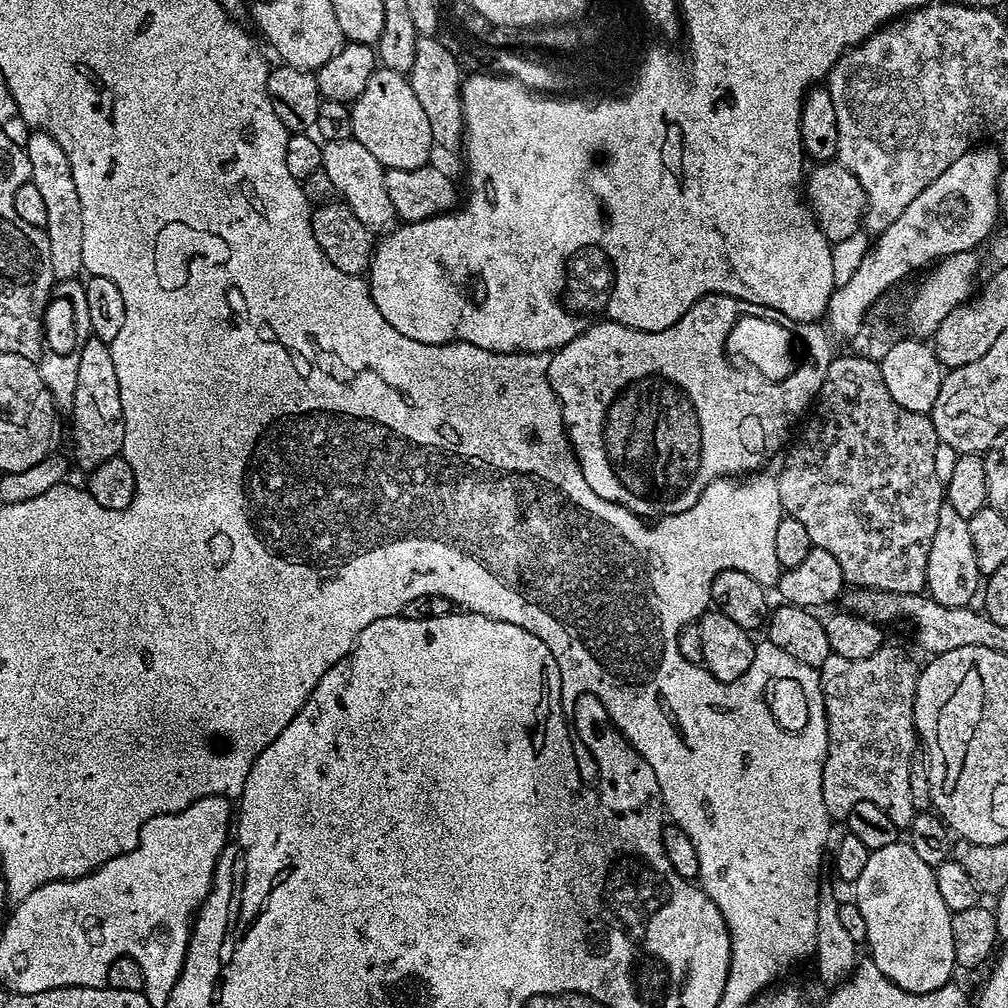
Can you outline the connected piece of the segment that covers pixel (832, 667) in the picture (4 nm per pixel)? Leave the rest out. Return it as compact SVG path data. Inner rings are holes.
M885 646L870 658L842 658L830 655L819 668L820 689L824 695L824 713L828 716L828 753L822 770L822 798L833 821L843 821L858 802L874 802L886 810L886 818L898 830L908 830L918 811L910 796L912 751L917 751L916 723L912 717L916 683L920 677L918 664L904 652Z

